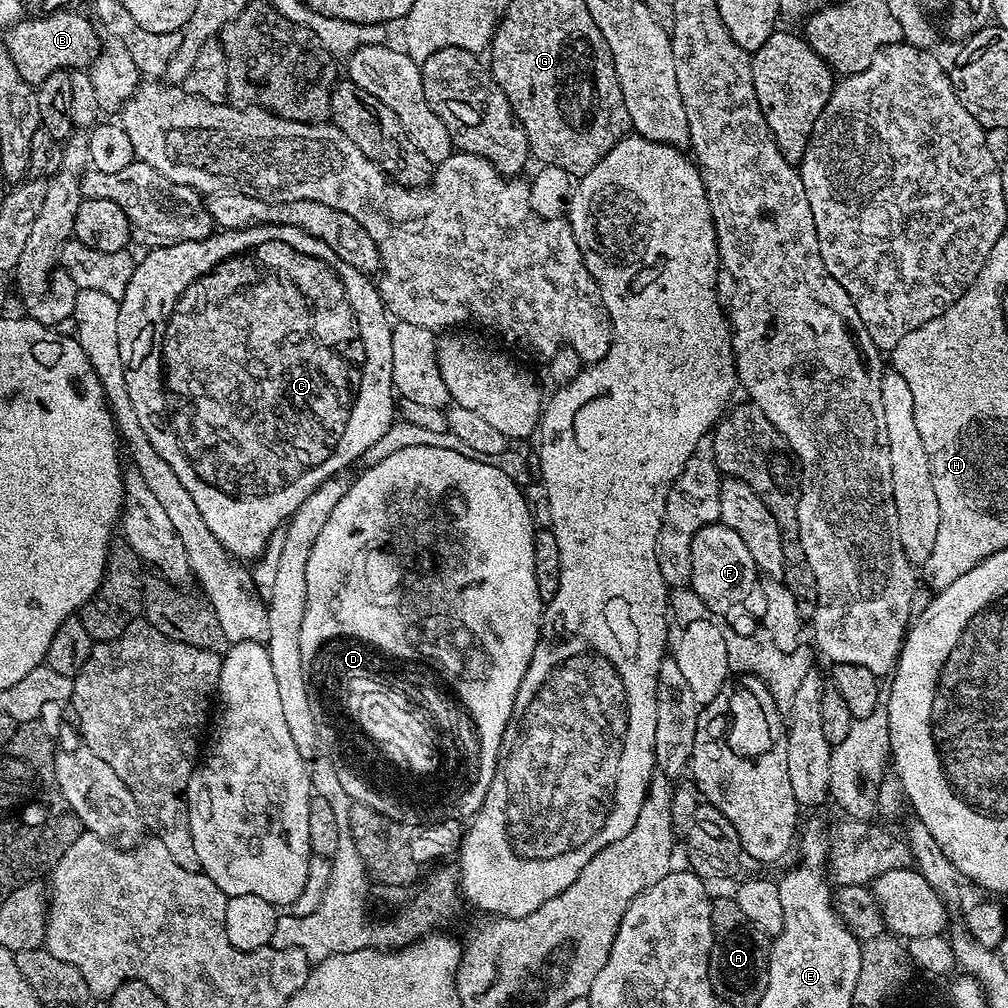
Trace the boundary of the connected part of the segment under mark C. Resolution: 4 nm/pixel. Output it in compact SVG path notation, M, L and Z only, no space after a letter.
M262 224L256 227L249 227L243 233L244 241L231 248L224 244L224 240L215 234L209 234L203 240L177 240L175 242L164 242L153 252L148 252L144 257L139 257L134 274L126 286L124 295L120 300L120 309L118 310L118 354L122 358L122 366L126 374L126 391L130 394L130 402L134 402L134 410L138 414L138 422L142 422L142 430L146 430L146 438L150 438L150 443L154 445L154 450L166 458L166 463L170 465L170 470L178 474L182 486L186 486L186 491L190 493L190 498L194 498L198 511L202 514L202 519L206 526L210 526L210 534L222 542L222 546L231 554L232 557L241 562L252 562L257 558L263 557L264 547L268 544L268 539L272 535L281 531L282 525L292 519L292 515L306 502L306 498L322 482L326 482L331 476L343 473L344 468L348 468L352 463L359 461L366 450L370 449L377 436L385 434L389 430L393 421L397 419L397 401L394 399L394 389L392 386L392 330L390 317L382 301L380 301L380 289L375 283L372 284L365 273L360 272L349 262L343 261L339 254L335 252L324 241L312 237L310 233L304 232L293 225L282 224Z

